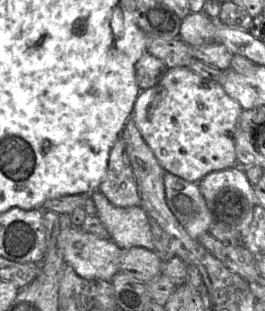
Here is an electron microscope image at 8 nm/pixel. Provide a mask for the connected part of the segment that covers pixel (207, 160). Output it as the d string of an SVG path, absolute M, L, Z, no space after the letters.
M175 67L168 68L156 85L139 93L131 117L165 171L198 183L208 173L237 165L234 134L242 111L217 81L204 78L187 67Z

